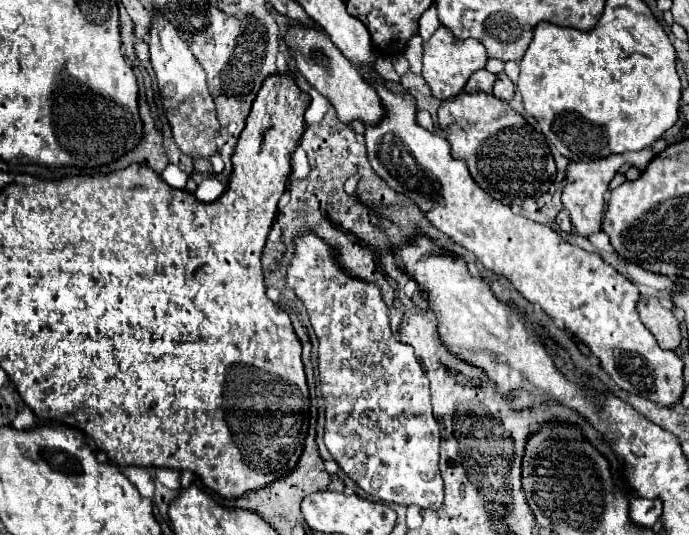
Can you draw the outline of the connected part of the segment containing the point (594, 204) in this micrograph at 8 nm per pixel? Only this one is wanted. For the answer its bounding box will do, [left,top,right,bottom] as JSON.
[562,148,656,236]

